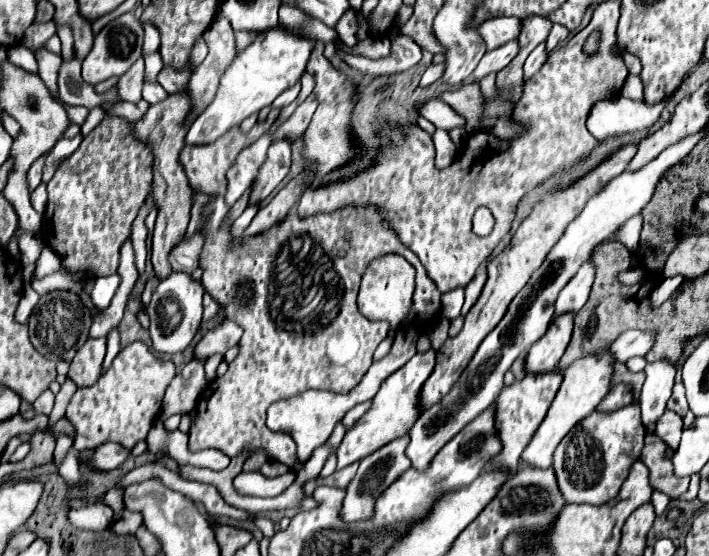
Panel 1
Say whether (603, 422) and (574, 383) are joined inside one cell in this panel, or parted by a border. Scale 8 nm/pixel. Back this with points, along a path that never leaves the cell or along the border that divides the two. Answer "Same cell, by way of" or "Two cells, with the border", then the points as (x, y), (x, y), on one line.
Two cells, with the border (552, 466), (554, 451), (560, 444), (560, 441), (584, 417), (587, 417), (596, 410), (600, 401), (608, 394), (611, 385)

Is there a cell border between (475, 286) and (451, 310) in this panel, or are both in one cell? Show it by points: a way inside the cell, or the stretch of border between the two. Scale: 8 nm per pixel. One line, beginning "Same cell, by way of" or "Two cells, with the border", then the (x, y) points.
Two cells, with the border (461, 315), (461, 309), (465, 301), (465, 291)

